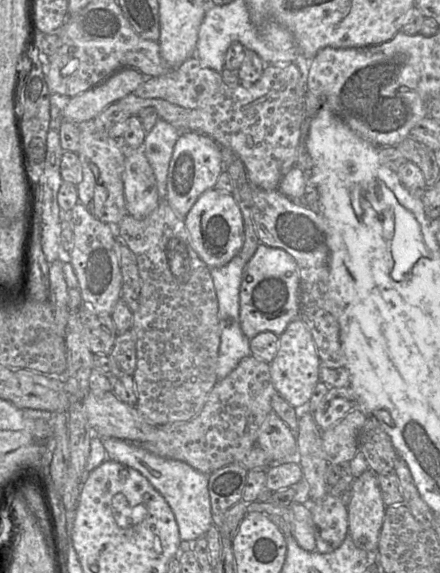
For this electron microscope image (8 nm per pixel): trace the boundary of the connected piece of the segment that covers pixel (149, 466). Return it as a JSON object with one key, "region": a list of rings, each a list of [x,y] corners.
{"region":[[[109,437],[100,438],[106,449],[107,459],[140,472],[165,498],[175,515],[182,541],[195,542],[206,535],[210,527],[214,525],[208,491],[209,474],[204,474],[185,462],[157,456],[138,443]]]}

